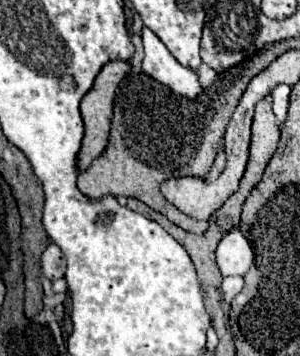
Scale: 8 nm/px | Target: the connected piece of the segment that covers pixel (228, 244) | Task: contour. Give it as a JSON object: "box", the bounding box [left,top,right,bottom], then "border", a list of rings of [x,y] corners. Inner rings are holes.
{"box":[215,228,255,276],"border":[[[233,228],[219,242],[215,250],[215,260],[223,276],[231,276],[231,274],[243,276],[253,264],[255,256],[249,240],[237,228]]]}

